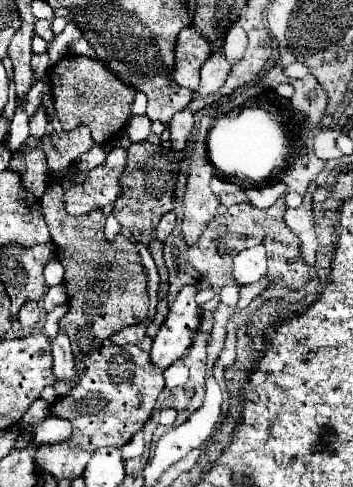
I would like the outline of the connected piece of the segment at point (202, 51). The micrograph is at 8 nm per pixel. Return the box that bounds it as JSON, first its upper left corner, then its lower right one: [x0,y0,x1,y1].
[172,27,210,91]

